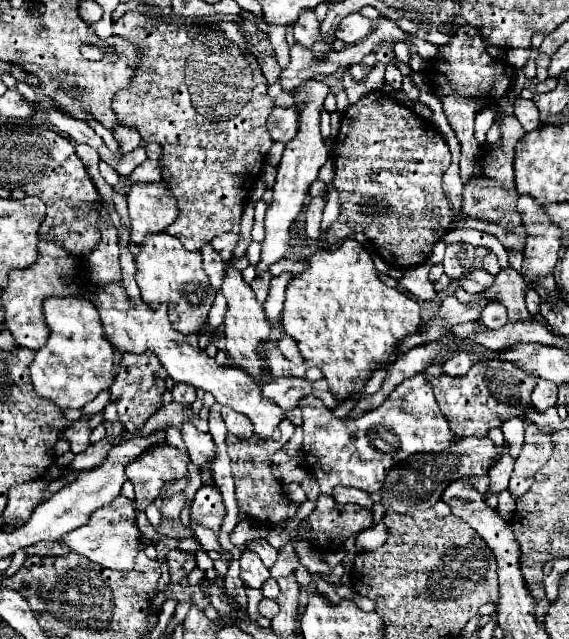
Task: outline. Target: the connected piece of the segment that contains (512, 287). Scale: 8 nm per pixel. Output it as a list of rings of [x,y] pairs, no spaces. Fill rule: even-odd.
[[[508,265],[506,269],[502,269],[494,277],[494,285],[488,287],[486,291],[469,294],[462,288],[459,288],[455,291],[454,296],[462,303],[489,299],[491,301],[498,301],[502,305],[506,305],[508,321],[530,321],[530,319],[534,319],[534,315],[530,315],[528,309],[526,309],[524,291],[526,291],[524,279],[520,277],[520,273],[516,269],[512,269]]]

